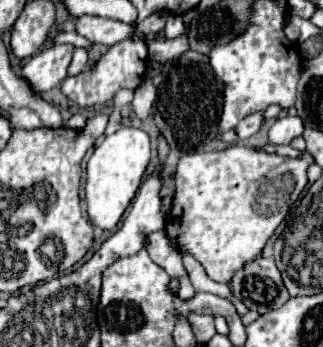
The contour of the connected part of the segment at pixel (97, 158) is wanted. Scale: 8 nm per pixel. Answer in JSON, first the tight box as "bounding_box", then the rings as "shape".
{"bounding_box":[85,126,149,230],"shape":[[[121,126],[115,134],[105,136],[101,146],[95,148],[93,156],[87,162],[87,184],[85,184],[85,202],[89,218],[95,226],[103,230],[113,230],[133,200],[141,178],[149,164],[149,136],[139,128]]]}

